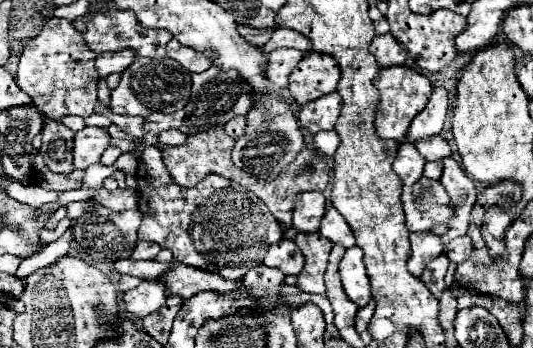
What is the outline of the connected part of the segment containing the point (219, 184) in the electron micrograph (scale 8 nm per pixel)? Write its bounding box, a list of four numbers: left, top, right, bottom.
[135,159,283,281]

